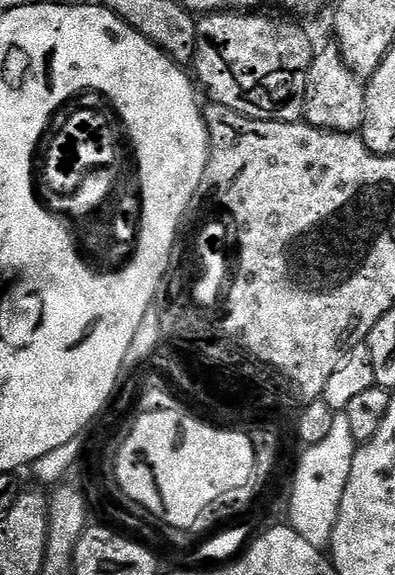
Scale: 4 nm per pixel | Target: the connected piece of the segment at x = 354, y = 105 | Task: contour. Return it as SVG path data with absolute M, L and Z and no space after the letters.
M328 42L325 48L315 49L312 64L306 74L304 87L304 115L307 123L326 132L359 133L364 109L364 84L361 77L353 75L341 60L340 49Z

